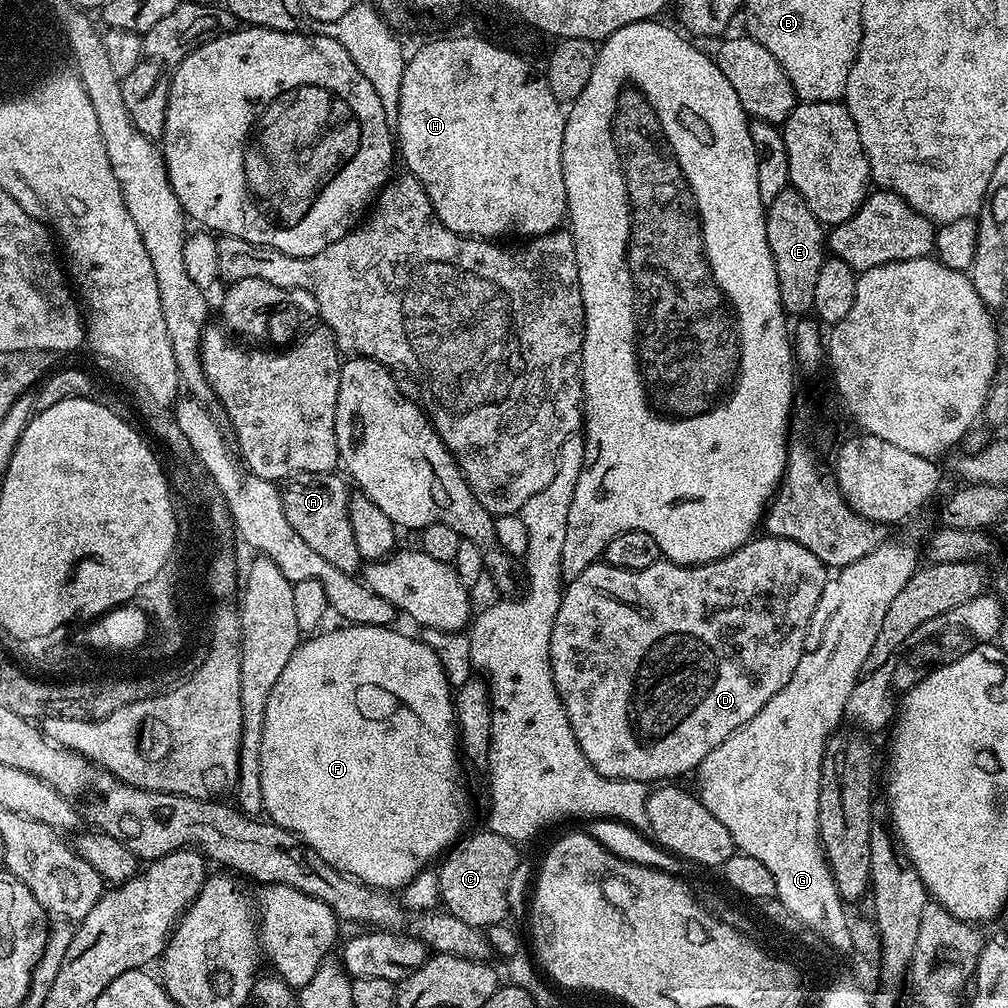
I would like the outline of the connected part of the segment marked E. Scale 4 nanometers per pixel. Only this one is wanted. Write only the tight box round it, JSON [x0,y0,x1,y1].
[766,187,826,318]

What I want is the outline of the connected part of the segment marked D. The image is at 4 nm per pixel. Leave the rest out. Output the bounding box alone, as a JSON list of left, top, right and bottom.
[550,534,829,782]

